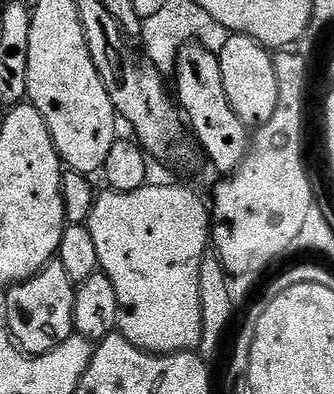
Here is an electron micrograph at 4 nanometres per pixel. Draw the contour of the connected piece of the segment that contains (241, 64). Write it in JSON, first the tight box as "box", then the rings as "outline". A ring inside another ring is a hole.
{"box":[218,34,277,130],"outline":[[[230,34],[226,36],[222,52],[218,53],[218,61],[220,62],[220,74],[224,74],[224,91],[228,94],[228,102],[232,102],[232,110],[236,110],[240,122],[244,122],[247,128],[257,130],[272,118],[276,109],[277,86],[273,55],[252,38]]]}

